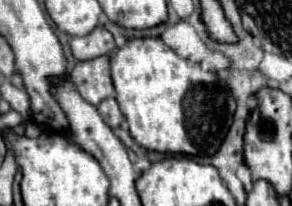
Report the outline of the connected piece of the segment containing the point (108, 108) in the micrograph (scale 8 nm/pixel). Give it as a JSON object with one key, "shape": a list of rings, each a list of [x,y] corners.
{"shape":[[[113,97],[101,101],[101,103],[97,105],[97,109],[99,109],[103,121],[105,121],[111,129],[115,129],[115,127],[119,127],[119,125],[123,123],[123,115],[121,115],[119,105],[117,105],[117,101],[115,101]]]}

